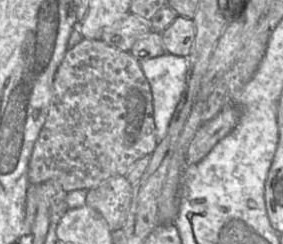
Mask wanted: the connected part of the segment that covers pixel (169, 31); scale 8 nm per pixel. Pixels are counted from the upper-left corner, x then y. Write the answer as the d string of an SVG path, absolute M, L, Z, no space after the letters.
M177 16L161 33L165 51L181 57L187 57L195 39L193 19Z

